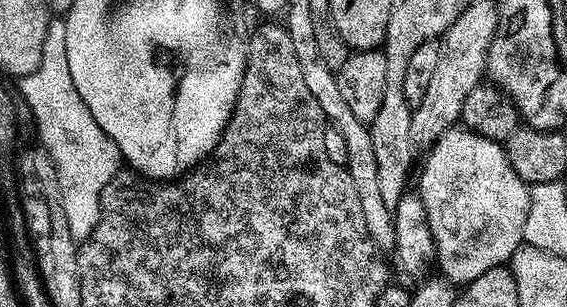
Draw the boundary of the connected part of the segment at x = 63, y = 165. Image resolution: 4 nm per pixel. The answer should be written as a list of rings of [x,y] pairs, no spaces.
[[[55,16],[48,21],[45,48],[41,52],[41,64],[37,72],[18,79],[18,83],[24,92],[26,107],[39,129],[38,141],[49,150],[50,156],[53,156],[54,185],[59,192],[59,203],[65,212],[69,232],[76,240],[88,238],[99,219],[101,188],[105,188],[105,184],[109,184],[109,180],[113,180],[113,176],[120,173],[121,155],[115,141],[103,131],[97,120],[93,120],[93,112],[89,112],[73,84],[73,75],[69,73],[69,60],[65,56],[65,24],[62,17]]]

